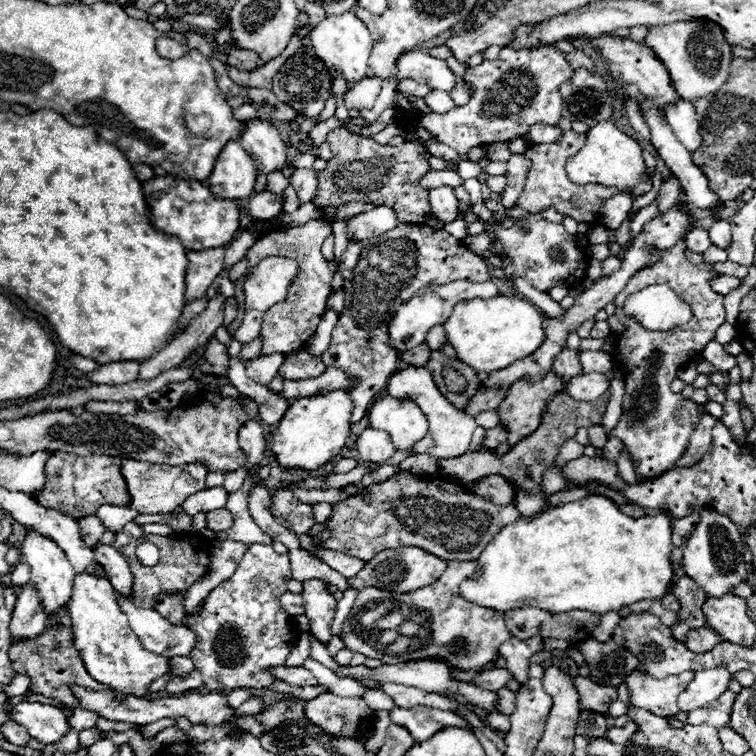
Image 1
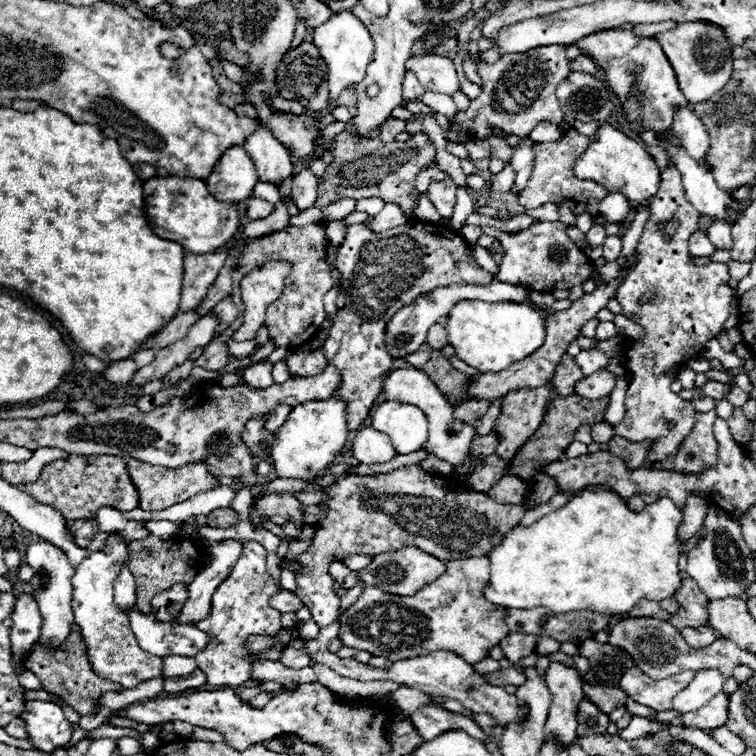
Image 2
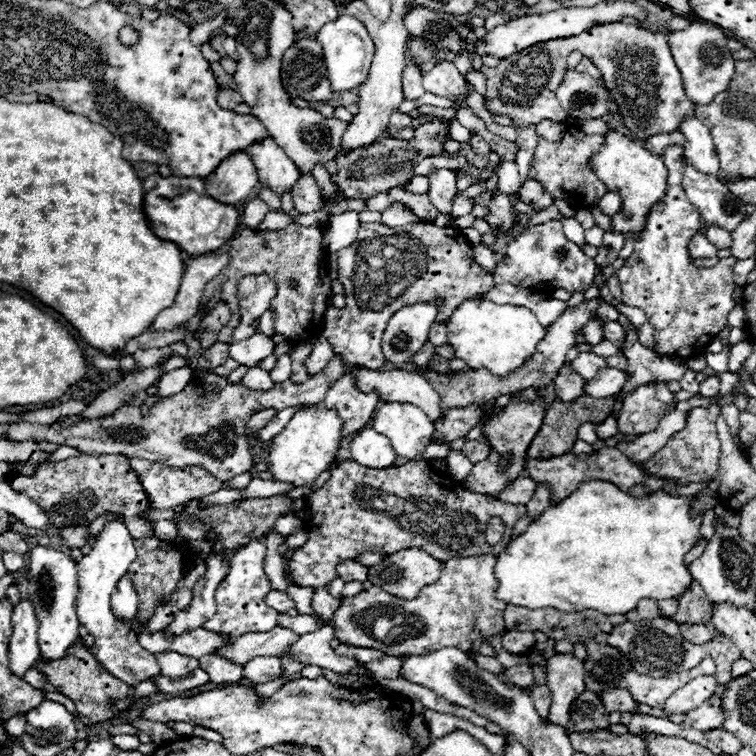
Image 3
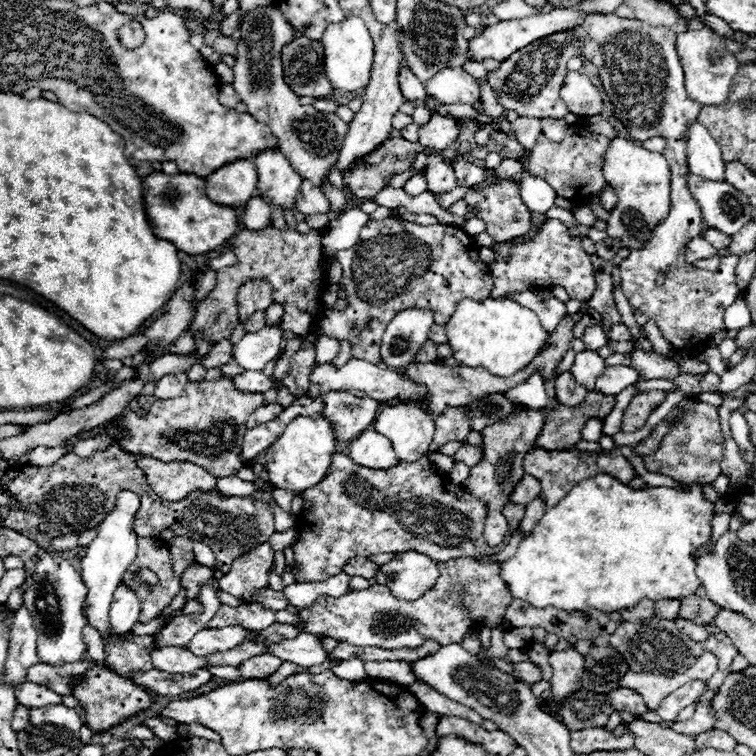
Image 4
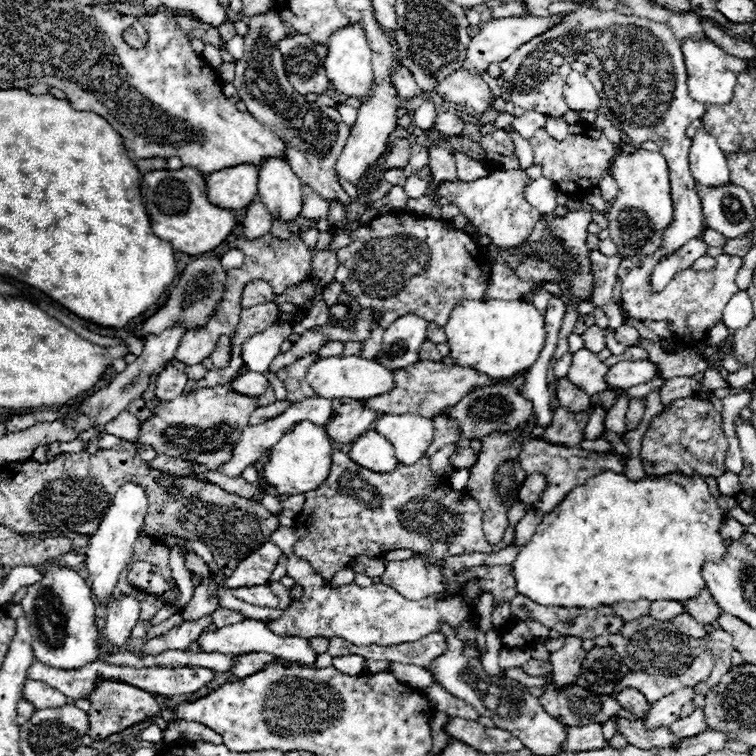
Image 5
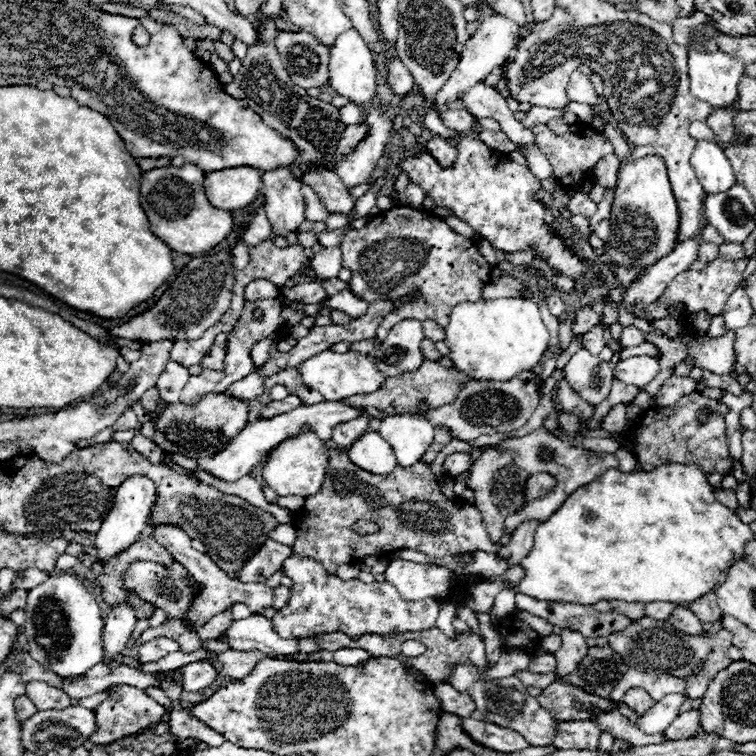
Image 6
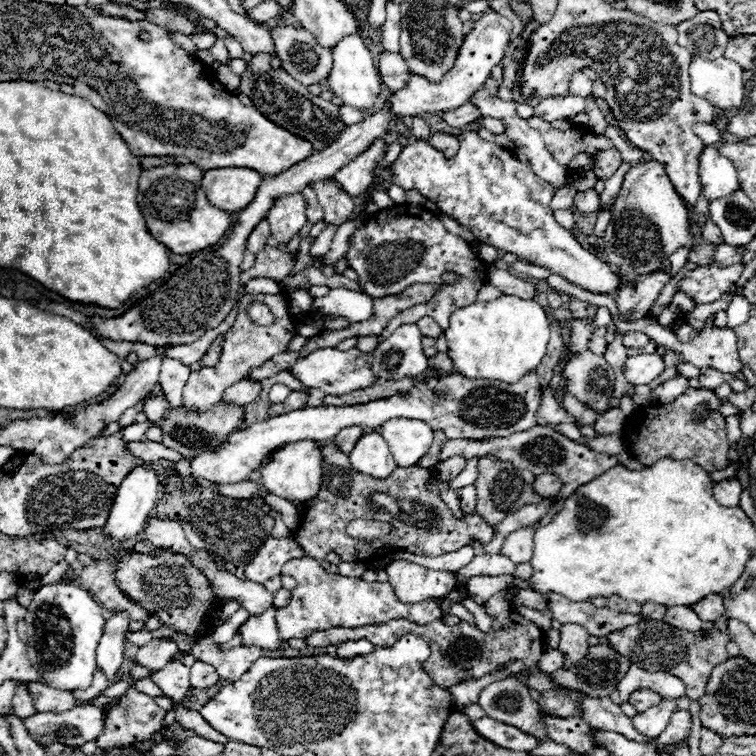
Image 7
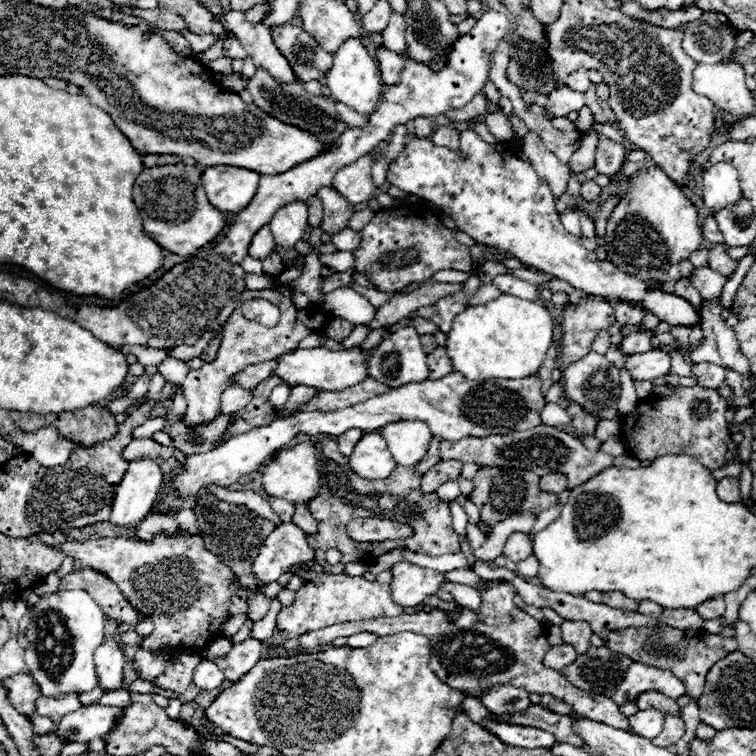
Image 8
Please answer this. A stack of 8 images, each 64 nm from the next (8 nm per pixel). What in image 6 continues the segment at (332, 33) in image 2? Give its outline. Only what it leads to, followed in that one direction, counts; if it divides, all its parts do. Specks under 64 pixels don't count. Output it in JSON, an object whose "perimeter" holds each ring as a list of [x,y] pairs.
{"perimeter":[[[352,28],[346,34],[340,34],[334,42],[334,46],[330,46],[330,88],[348,98],[352,104],[356,106],[364,106],[368,102],[374,102],[378,92],[378,84],[376,84],[376,66],[372,60],[372,52],[366,46],[366,42],[362,40],[362,36]]]}

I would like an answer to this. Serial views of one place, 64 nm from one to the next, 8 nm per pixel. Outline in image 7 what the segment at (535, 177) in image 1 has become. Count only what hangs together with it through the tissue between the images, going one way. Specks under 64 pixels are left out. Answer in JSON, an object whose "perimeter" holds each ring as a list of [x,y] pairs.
{"perimeter":[[[534,116],[528,118],[528,126],[538,130],[542,134],[542,140],[546,144],[546,150],[554,154],[554,160],[562,166],[568,166],[568,162],[578,154],[578,152],[590,152],[598,154],[600,150],[612,148],[612,142],[606,136],[596,136],[591,132],[580,132],[580,130],[566,130],[560,132],[550,126],[550,122]]]}

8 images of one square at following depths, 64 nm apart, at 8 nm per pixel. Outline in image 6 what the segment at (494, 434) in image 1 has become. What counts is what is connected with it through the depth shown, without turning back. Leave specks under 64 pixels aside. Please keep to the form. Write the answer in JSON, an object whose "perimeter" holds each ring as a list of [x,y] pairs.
{"perimeter":[[[462,452],[452,454],[452,456],[448,456],[448,458],[444,460],[442,468],[444,468],[444,472],[446,472],[448,476],[458,476],[458,474],[462,474],[464,470],[470,468],[470,456],[468,456],[468,454],[462,454]]]}

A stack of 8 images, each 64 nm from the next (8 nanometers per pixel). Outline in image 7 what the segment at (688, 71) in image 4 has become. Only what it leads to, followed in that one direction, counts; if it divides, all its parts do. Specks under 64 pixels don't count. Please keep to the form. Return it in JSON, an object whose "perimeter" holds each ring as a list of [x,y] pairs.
{"perimeter":[[[698,56],[692,58],[690,64],[692,92],[700,98],[706,98],[712,106],[722,110],[740,112],[746,106],[746,82],[744,70],[728,58],[718,58],[714,62],[706,62]]]}

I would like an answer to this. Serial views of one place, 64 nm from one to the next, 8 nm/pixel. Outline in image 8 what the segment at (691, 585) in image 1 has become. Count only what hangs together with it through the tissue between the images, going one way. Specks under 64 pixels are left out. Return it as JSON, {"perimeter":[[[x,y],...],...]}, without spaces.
{"perimeter":[[[712,598],[712,600],[706,600],[702,602],[700,606],[696,606],[698,614],[704,618],[704,620],[712,620],[712,618],[718,618],[724,614],[726,610],[726,604],[724,604],[724,598]]]}

